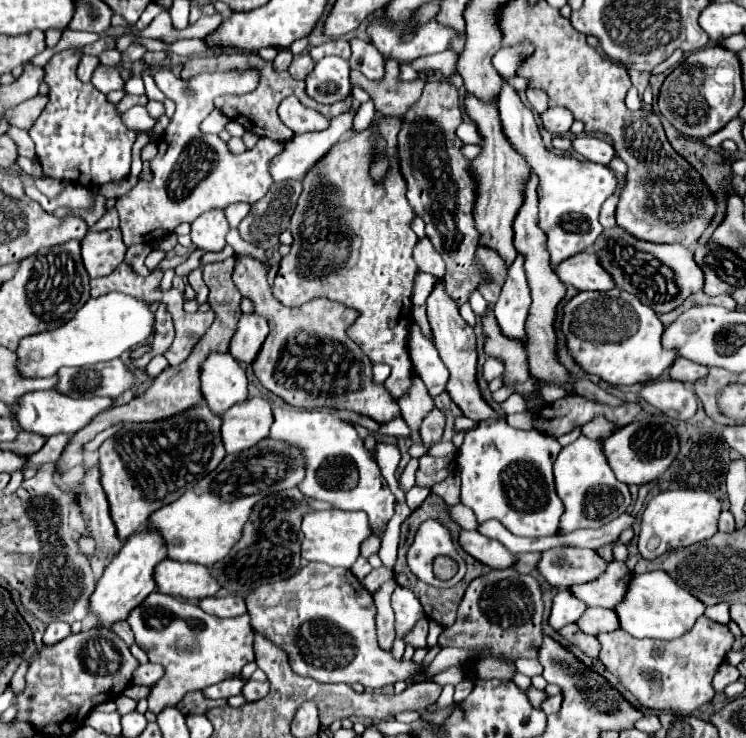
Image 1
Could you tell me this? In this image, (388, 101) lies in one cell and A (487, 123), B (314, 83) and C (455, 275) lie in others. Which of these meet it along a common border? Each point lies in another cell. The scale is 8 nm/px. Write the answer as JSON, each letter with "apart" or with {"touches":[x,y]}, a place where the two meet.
{"A":"apart","B":{"touches":[349,79]},"C":{"touches":[417,100]}}

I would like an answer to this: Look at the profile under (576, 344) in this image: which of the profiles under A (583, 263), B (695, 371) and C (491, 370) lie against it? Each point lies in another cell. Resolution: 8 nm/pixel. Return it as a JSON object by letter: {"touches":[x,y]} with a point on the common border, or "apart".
{"A":{"touches":[598,291]},"B":{"touches":[671,366]},"C":"apart"}

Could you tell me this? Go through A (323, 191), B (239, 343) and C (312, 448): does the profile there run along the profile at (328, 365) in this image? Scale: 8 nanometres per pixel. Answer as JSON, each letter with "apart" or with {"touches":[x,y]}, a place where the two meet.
{"A":{"touches":[333,301]},"B":{"touches":[267,334]},"C":{"touches":[306,408]}}

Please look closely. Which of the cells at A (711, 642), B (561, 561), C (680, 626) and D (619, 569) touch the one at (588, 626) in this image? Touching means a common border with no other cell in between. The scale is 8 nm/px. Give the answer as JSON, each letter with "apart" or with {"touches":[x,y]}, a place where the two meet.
{"A":{"touches":[608,631]},"B":"apart","C":{"touches":[617,617]},"D":{"touches":[601,607]}}

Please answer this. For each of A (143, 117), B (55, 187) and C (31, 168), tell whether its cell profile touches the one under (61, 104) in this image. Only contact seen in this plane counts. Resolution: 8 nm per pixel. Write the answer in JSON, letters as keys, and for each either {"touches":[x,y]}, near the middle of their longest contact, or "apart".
{"A":{"touches":[126,125]},"B":{"touches":[57,178]},"C":{"touches":[40,164]}}

